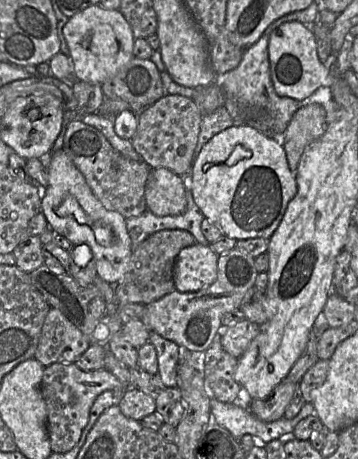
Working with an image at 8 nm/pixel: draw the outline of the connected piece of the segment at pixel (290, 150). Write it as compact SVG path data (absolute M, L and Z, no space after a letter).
M317 103L301 107L293 116L284 135L283 147L290 170L295 173L308 145L320 138L326 129L326 110Z

